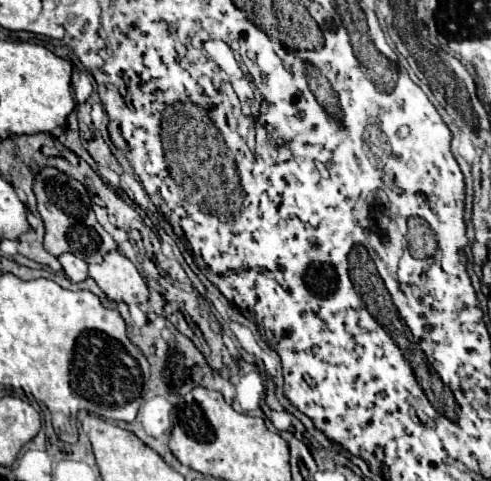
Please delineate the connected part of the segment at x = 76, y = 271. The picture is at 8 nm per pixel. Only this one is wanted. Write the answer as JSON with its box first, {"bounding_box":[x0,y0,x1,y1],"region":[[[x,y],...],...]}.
{"bounding_box":[59,253,87,283],"region":[[[63,253],[59,255],[59,263],[63,265],[63,271],[65,275],[73,281],[73,283],[79,283],[83,279],[87,279],[87,263],[79,257],[75,257],[73,253]]]}

